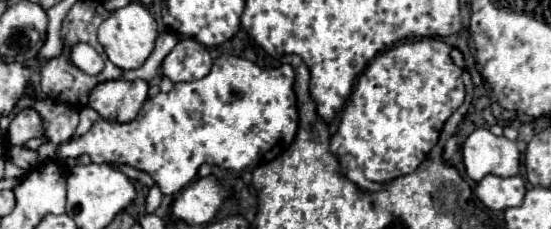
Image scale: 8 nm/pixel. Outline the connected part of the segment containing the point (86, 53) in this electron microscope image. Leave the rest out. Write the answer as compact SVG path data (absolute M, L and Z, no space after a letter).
M75 43L69 49L69 61L85 71L87 75L99 75L103 71L103 59L101 55L87 43Z

